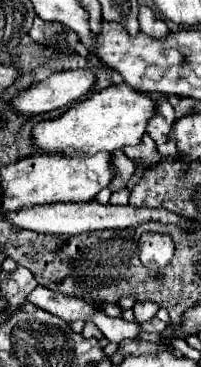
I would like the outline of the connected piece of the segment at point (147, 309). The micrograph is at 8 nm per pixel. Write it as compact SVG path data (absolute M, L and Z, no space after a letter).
M142 302L142 304L138 304L138 306L134 308L134 314L136 314L136 322L138 322L138 324L150 320L152 316L156 316L156 312L158 312L158 306L152 304L152 302Z

